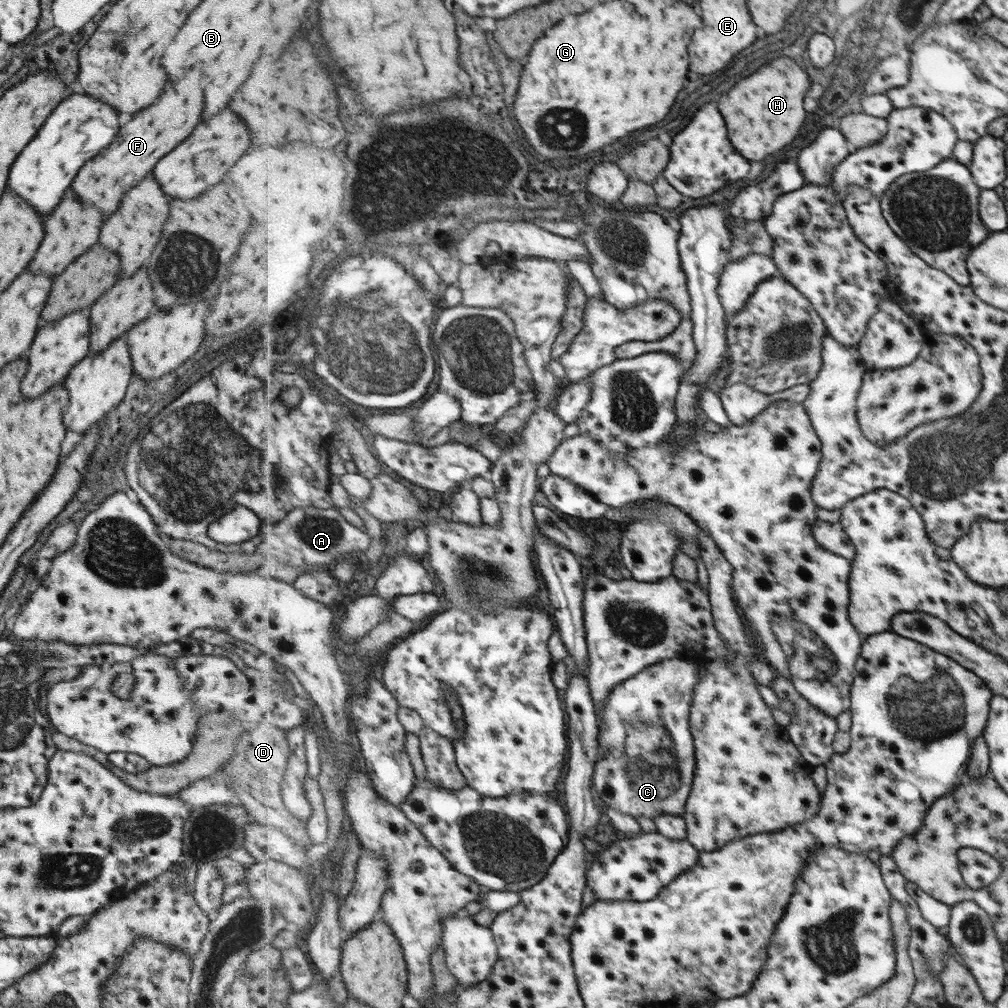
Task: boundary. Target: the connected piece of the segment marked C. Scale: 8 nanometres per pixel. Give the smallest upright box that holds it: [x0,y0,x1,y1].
[592,659,701,819]

